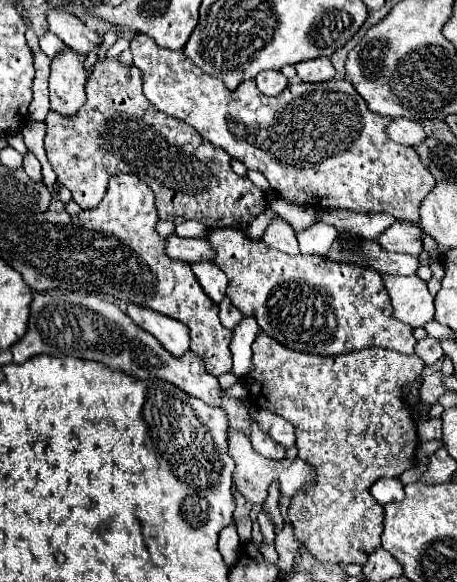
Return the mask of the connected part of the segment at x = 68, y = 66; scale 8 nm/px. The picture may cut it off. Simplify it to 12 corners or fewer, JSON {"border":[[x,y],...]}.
{"border":[[69,46],[51,60],[51,110],[85,102],[87,54]]}

